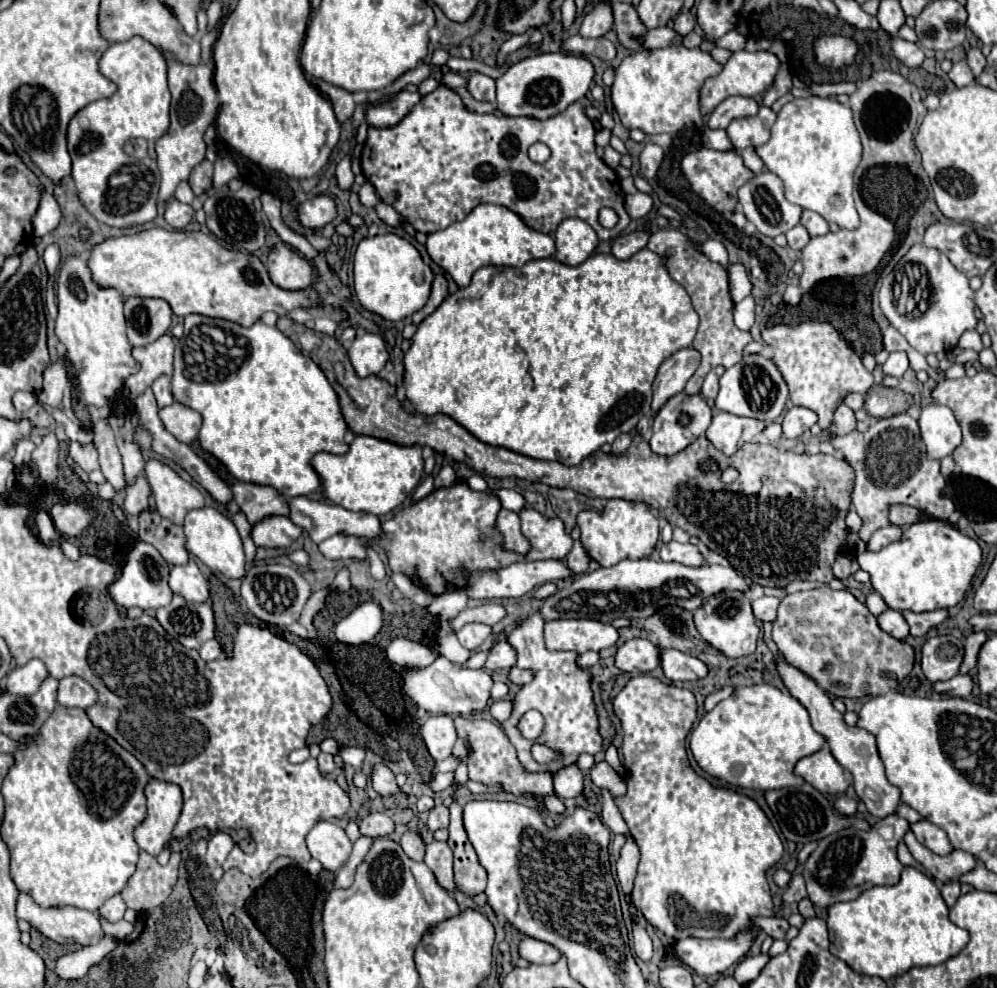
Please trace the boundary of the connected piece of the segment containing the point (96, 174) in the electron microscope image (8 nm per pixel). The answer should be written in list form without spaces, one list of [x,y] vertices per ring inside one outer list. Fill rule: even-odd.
[[[132,37],[124,43],[112,43],[100,57],[100,73],[118,85],[116,93],[108,99],[80,109],[68,123],[68,153],[72,157],[72,181],[86,207],[98,221],[110,227],[132,227],[148,223],[156,217],[156,199],[160,187],[160,171],[156,165],[154,143],[170,125],[170,91],[166,83],[166,61],[162,53],[140,37]]]

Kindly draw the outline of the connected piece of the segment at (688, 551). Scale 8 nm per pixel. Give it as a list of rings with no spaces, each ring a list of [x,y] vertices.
[[[678,541],[662,543],[660,559],[690,565],[690,567],[700,567],[704,563],[704,557],[700,555],[698,547],[694,547],[692,543],[678,543]]]

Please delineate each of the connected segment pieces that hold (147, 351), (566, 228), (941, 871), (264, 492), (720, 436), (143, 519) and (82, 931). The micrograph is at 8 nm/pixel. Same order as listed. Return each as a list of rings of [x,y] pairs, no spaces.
[[[162,335],[158,341],[146,347],[134,347],[132,355],[140,363],[140,371],[126,381],[124,389],[130,399],[142,395],[160,375],[172,375],[174,339],[170,335]]]
[[[564,219],[556,229],[556,259],[564,265],[584,263],[598,245],[594,229],[582,219]]]
[[[910,831],[904,835],[904,841],[912,853],[912,857],[924,865],[924,869],[936,879],[936,881],[950,881],[950,879],[956,879],[964,873],[968,873],[970,869],[976,867],[976,861],[970,853],[964,853],[964,851],[954,851],[946,857],[942,855],[934,855],[930,849],[926,849]]]
[[[234,483],[232,485],[234,501],[240,505],[244,511],[246,519],[250,525],[272,517],[272,515],[286,515],[290,513],[288,499],[282,497],[276,489],[272,487],[262,487],[254,483]]]
[[[718,411],[712,417],[712,425],[706,429],[706,437],[724,455],[734,455],[742,447],[742,443],[748,443],[758,437],[764,427],[764,421]]]
[[[142,511],[140,517],[140,539],[154,545],[168,565],[188,563],[188,549],[182,527],[160,517],[156,511]]]
[[[20,893],[18,919],[28,921],[42,935],[56,943],[80,943],[80,945],[96,945],[104,931],[100,927],[100,919],[96,913],[82,911],[76,907],[40,907],[32,901],[30,895]]]

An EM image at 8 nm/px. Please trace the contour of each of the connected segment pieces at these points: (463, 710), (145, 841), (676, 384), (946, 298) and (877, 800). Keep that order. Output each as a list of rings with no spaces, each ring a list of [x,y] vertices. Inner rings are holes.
[[[438,655],[432,665],[416,669],[416,667],[404,667],[402,671],[404,679],[404,693],[424,711],[432,715],[470,715],[474,711],[482,711],[488,705],[492,679],[486,669],[468,669],[464,665],[458,665],[444,655]]]
[[[150,779],[146,783],[144,795],[148,803],[148,817],[136,827],[134,839],[142,851],[148,851],[156,857],[164,849],[164,843],[170,839],[180,817],[182,791],[174,783]]]
[[[692,347],[680,349],[678,353],[674,353],[670,359],[666,359],[660,369],[658,375],[654,379],[654,397],[652,397],[652,415],[656,415],[656,411],[676,393],[680,393],[686,385],[686,381],[694,375],[694,371],[700,365],[700,353]]]
[[[920,243],[914,245],[902,257],[902,261],[914,261],[914,263],[926,267],[930,287],[932,287],[932,295],[930,295],[930,301],[928,301],[928,311],[922,313],[920,317],[912,317],[912,319],[908,319],[906,315],[900,315],[894,301],[892,301],[892,279],[884,279],[882,287],[880,287],[880,309],[882,309],[882,313],[886,315],[890,325],[896,327],[906,337],[906,341],[916,351],[920,351],[922,355],[928,355],[928,353],[936,355],[940,351],[952,351],[956,347],[960,335],[966,329],[974,329],[976,323],[978,323],[978,319],[974,315],[974,307],[976,307],[974,291],[968,285],[968,277],[964,273],[956,271],[956,267],[952,267],[950,259],[942,251],[924,247]]]
[[[782,657],[778,661],[778,673],[784,681],[784,685],[790,689],[790,693],[808,709],[810,717],[812,717],[812,727],[814,731],[818,731],[826,743],[832,749],[832,755],[836,757],[836,761],[848,769],[854,777],[854,789],[856,795],[860,797],[860,801],[866,805],[866,811],[872,817],[888,817],[892,813],[896,813],[898,805],[900,805],[900,789],[894,787],[886,775],[884,775],[884,765],[878,757],[878,749],[876,749],[876,737],[860,727],[850,727],[844,723],[842,713],[838,713],[830,701],[830,697],[824,693],[824,689],[820,689],[808,675],[804,675],[800,669],[790,667]]]

